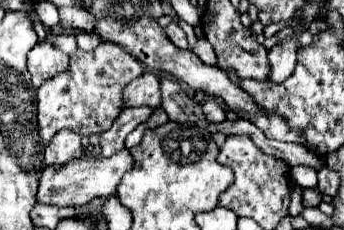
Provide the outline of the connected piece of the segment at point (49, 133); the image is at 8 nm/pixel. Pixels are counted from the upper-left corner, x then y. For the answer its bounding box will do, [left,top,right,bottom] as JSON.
[38,43,142,145]

